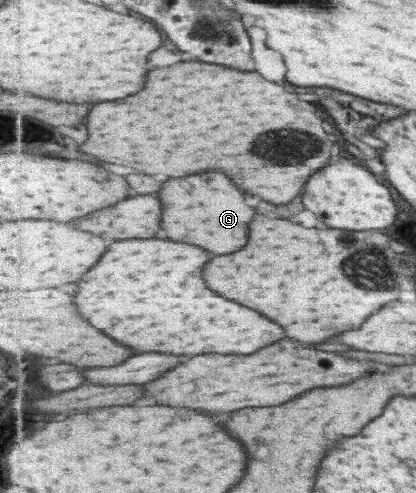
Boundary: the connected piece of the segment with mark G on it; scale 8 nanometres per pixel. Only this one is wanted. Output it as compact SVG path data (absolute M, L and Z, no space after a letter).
M201 173L171 179L161 189L161 201L163 201L163 229L169 239L207 245L203 249L217 255L241 251L249 241L249 223L257 215L255 209L247 205L245 193L239 187L235 187L225 173Z

